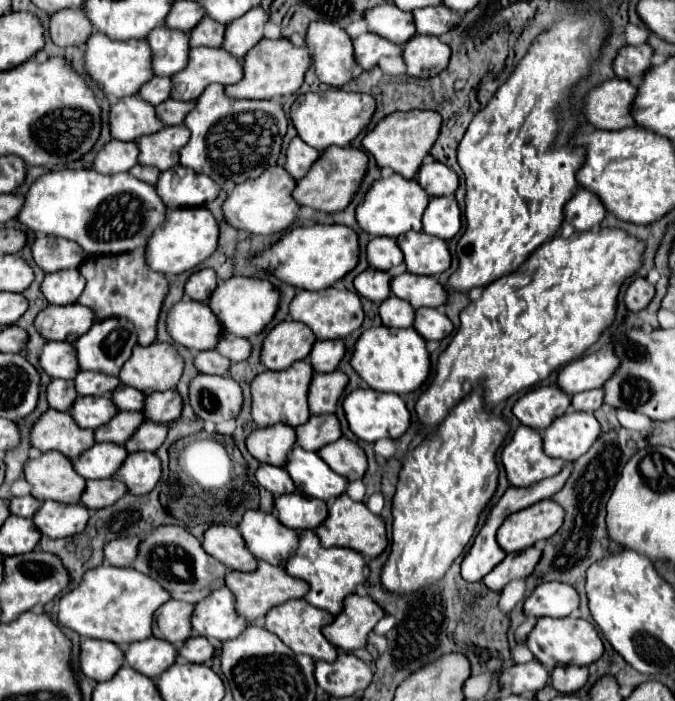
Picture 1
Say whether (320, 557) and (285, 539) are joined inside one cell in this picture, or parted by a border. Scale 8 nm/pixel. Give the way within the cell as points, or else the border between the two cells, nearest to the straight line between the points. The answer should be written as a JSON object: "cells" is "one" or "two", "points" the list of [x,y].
{"cells":"two","points":[[285,567],[285,563],[288,561],[288,558],[293,554],[293,551],[296,551],[299,531]]}

